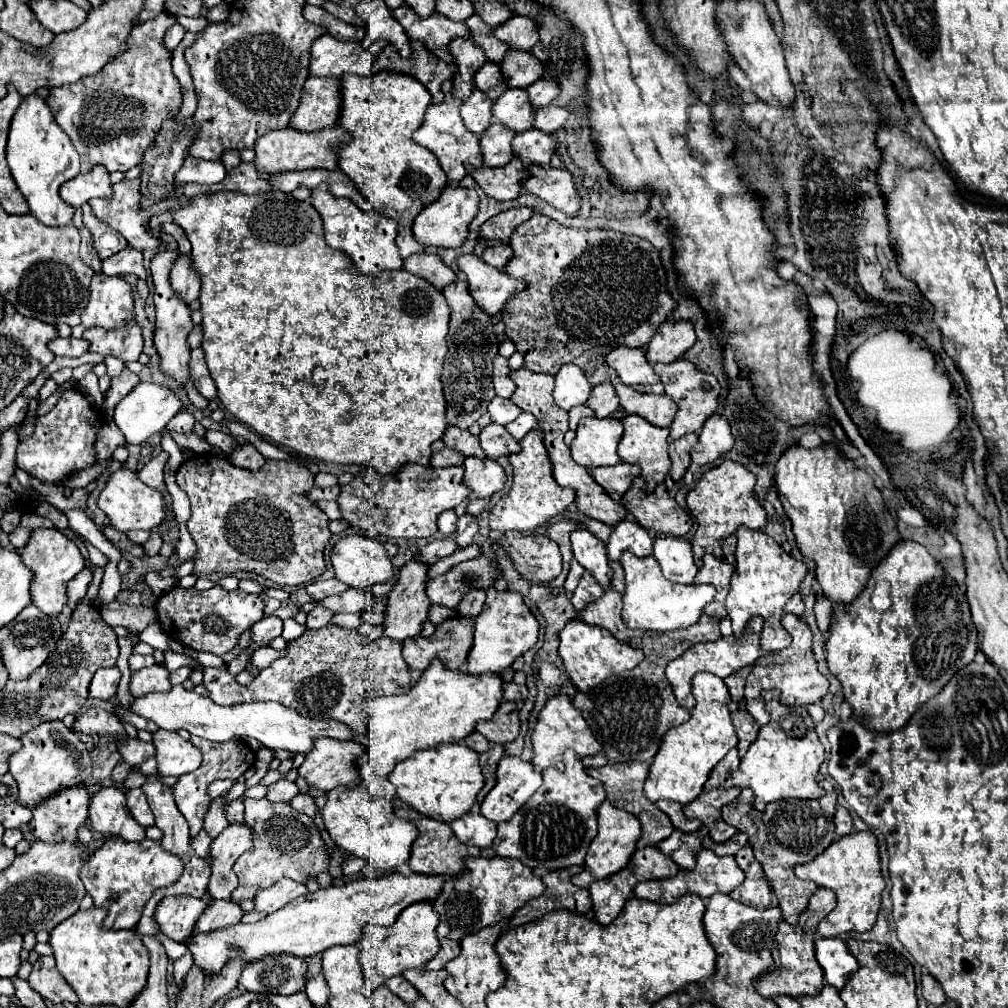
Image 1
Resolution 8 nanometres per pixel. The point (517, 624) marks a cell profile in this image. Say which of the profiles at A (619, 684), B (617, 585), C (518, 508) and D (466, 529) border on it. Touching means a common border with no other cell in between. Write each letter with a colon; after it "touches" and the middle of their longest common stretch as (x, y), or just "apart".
A: apart
B: apart
C: apart
D: apart

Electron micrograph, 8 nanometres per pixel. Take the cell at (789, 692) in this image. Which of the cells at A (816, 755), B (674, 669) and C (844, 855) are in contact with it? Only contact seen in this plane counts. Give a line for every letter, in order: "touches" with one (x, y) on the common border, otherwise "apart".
A: touches (780, 700)
B: touches (756, 659)
C: apart

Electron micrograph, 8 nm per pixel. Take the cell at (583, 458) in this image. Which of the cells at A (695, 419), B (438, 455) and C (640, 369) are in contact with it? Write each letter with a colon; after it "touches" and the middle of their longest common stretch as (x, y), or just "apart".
A: apart
B: apart
C: apart

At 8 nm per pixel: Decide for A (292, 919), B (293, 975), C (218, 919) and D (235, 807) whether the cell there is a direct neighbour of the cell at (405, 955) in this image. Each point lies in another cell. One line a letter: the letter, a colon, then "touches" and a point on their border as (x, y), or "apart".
A: touches (394, 921)
B: apart
C: apart
D: apart

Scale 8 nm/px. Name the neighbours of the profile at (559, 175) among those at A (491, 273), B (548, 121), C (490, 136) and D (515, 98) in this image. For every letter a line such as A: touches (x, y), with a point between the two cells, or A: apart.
A: apart
B: apart
C: apart
D: apart

